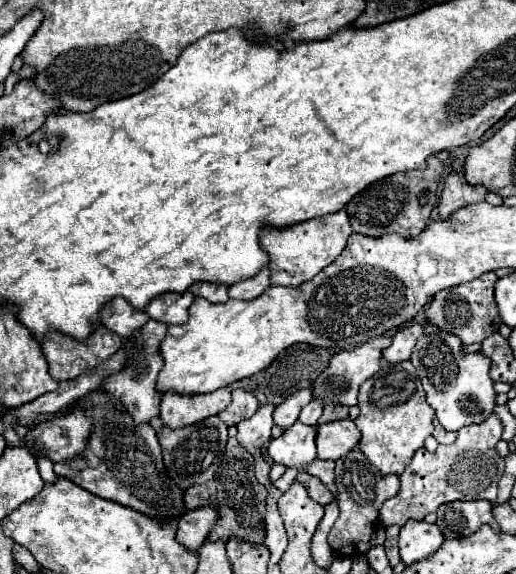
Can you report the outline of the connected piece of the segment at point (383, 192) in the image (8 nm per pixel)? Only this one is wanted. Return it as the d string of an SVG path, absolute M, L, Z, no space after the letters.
M429 156L429 164L423 170L399 172L369 184L363 192L353 196L345 206L353 232L375 238L387 232L397 232L407 238L417 236L429 224L429 214L437 202L437 186L441 174L443 174L443 164L439 162L439 158Z

